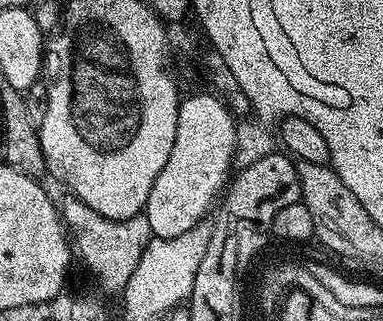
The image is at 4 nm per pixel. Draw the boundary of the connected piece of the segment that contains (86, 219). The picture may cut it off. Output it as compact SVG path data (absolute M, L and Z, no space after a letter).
M64 191L63 196L58 197L57 205L61 214L62 223L66 227L66 231L70 237L72 247L77 250L84 262L87 264L90 272L93 274L98 288L105 294L122 293L127 282L129 282L133 272L141 261L141 256L145 252L148 244L153 239L153 231L150 222L144 213L132 216L129 219L111 220L104 219L101 214L95 210L91 210L84 202L70 191Z

